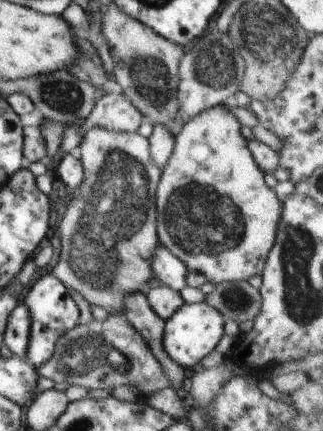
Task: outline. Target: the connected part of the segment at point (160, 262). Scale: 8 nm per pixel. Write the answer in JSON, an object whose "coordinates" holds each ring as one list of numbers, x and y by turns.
{"coordinates":[[160,245,152,257,154,278,164,286,181,291,187,286,187,275,190,273,183,260,175,257,165,246]]}

